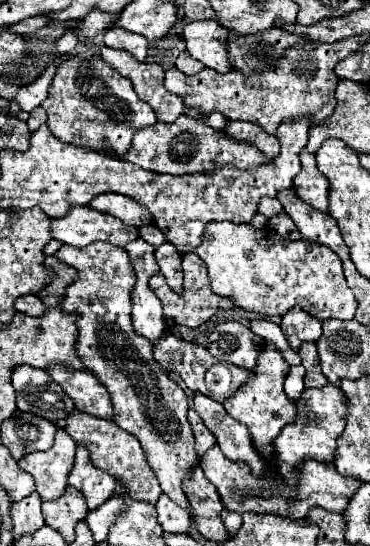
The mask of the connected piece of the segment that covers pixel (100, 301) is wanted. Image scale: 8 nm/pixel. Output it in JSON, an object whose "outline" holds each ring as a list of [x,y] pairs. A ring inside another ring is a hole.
{"outline":[[[90,243],[86,247],[68,247],[62,245],[56,255],[58,261],[70,265],[76,269],[78,277],[66,287],[64,301],[60,309],[64,313],[76,313],[76,327],[78,327],[78,343],[76,343],[76,355],[80,355],[84,367],[88,371],[94,371],[96,379],[104,383],[104,387],[110,393],[112,407],[114,407],[114,423],[122,427],[124,431],[132,433],[146,453],[148,465],[156,473],[156,479],[162,487],[162,491],[178,503],[182,509],[188,511],[188,499],[182,491],[182,479],[192,473],[192,467],[198,463],[198,455],[194,453],[194,435],[192,427],[186,419],[188,413],[188,399],[186,393],[168,377],[168,373],[152,359],[152,343],[148,339],[134,333],[132,327],[132,315],[130,315],[130,291],[136,283],[136,277],[132,273],[132,263],[126,251],[116,245],[108,243]]]}

